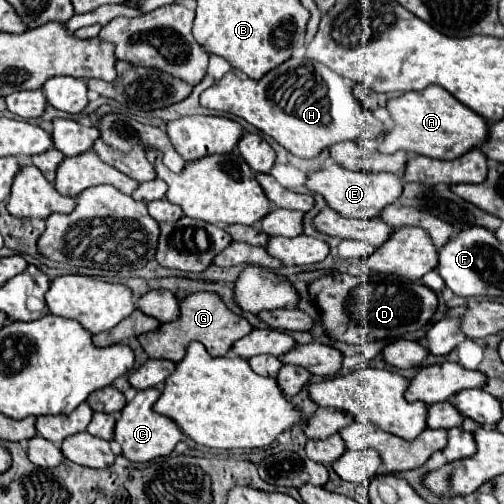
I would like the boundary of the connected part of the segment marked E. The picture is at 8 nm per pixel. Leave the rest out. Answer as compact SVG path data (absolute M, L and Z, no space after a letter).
M331 164L329 168L307 174L305 188L313 194L321 194L325 198L327 206L333 208L335 212L339 212L341 216L375 218L387 204L393 204L401 196L403 182L401 182L401 176L397 176L393 172L377 172L377 174L351 172L339 164Z

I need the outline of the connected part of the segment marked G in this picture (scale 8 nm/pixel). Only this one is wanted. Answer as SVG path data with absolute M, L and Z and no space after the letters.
M215 292L189 294L179 304L179 308L181 308L179 320L161 324L155 332L147 332L147 334L139 336L139 342L145 348L145 352L149 354L149 358L165 358L165 360L181 362L187 354L189 342L193 342L193 340L199 340L211 356L225 356L235 340L247 336L253 330L253 326L243 316L231 312L227 308L227 304L221 300L221 296Z

